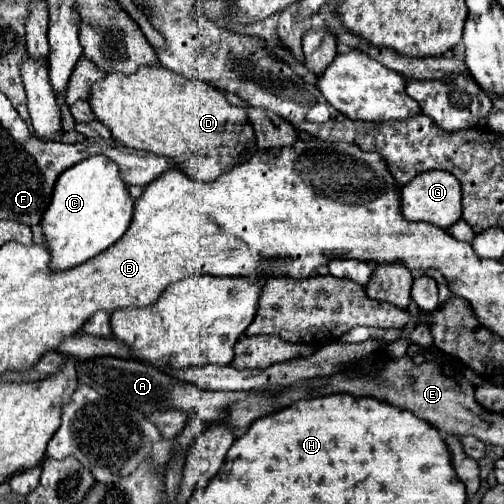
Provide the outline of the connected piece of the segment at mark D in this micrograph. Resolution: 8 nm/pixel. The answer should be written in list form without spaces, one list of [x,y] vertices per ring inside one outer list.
[[[142,66],[130,76],[120,72],[106,74],[92,86],[88,102],[116,142],[170,158],[180,172],[198,182],[216,180],[228,168],[246,162],[258,152],[256,140],[252,140],[254,128],[244,108],[232,106],[208,82],[176,76],[160,66]]]

